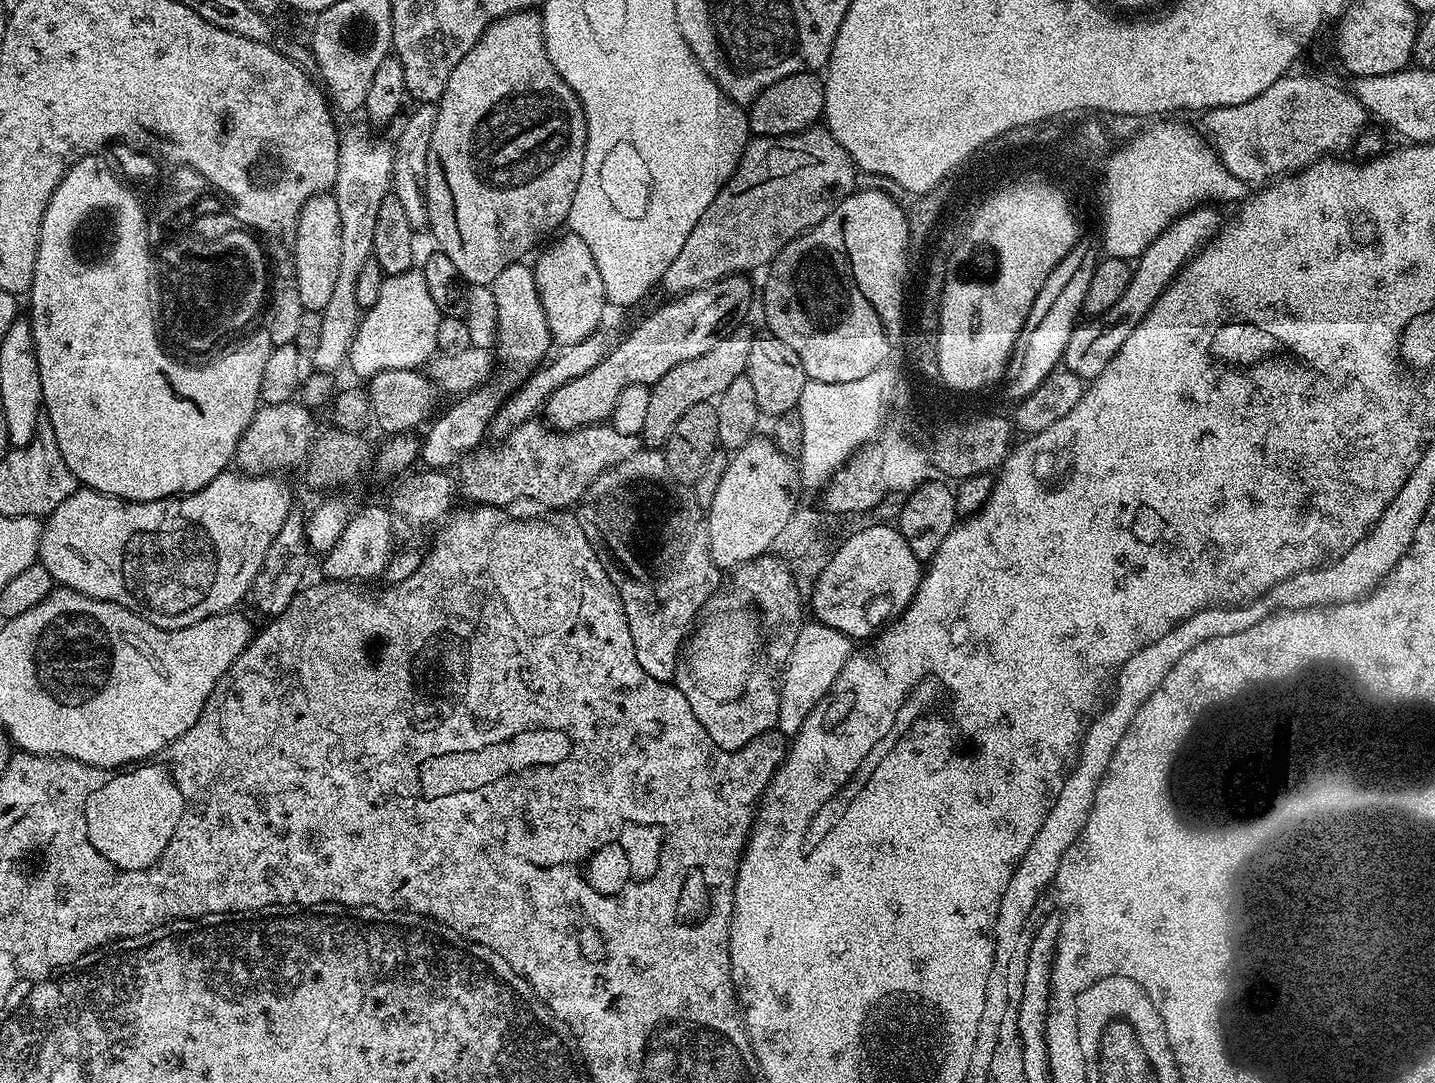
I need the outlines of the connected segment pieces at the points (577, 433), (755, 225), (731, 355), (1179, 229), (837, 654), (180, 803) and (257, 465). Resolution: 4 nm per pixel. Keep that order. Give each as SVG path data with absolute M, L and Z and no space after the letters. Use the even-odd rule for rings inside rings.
M536 418L526 420L503 440L493 443L493 448L485 447L463 458L458 470L464 475L464 492L473 500L473 505L507 510L517 518L543 518L555 511L565 511L579 503L594 478L642 448L642 440L637 433L628 435L606 422L559 433L538 421Z
M813 126L804 132L789 136L757 136L749 139L734 174L718 190L718 198L706 206L706 214L698 218L698 226L690 230L682 250L670 262L666 274L660 279L659 287L668 291L669 297L683 296L707 284L725 280L727 276L751 273L751 268L763 269L781 252L791 240L813 228L839 200L846 199L857 187L858 169L850 154L841 146L824 126Z
M733 327L717 344L710 346L706 354L690 362L678 362L674 370L666 370L666 374L662 374L662 378L658 378L658 382L647 389L648 401L644 404L642 440L649 449L659 449L667 442L674 426L690 406L715 401L722 390L726 390L730 382L734 382L734 378L747 373L754 336L740 327Z
M1215 207L1189 208L1188 211L1180 213L1180 217L1173 224L1166 226L1166 230L1162 230L1162 234L1154 238L1154 242L1150 242L1147 250L1135 261L1134 275L1130 286L1126 286L1126 294L1122 294L1122 298L1118 298L1118 302L1114 302L1114 306L1110 306L1106 314L1085 319L1073 328L1070 340L1066 342L1063 367L1078 374L1078 378L1082 378L1085 382L1090 382L1095 376L1102 374L1102 370L1106 370L1110 358L1114 358L1114 354L1122 350L1122 342L1126 342L1134 326L1138 326L1138 322L1146 318L1146 314L1167 290L1171 280L1205 243L1220 231L1222 219L1220 220L1219 214L1212 208Z
M815 622L801 623L795 649L792 651L796 658L794 658L794 662L788 662L788 665L784 667L784 674L780 682L778 728L785 737L795 737L802 722L806 722L810 710L814 710L817 702L825 699L831 692L832 683L838 678L842 666L846 666L848 657L852 655L853 651L853 641L838 630Z
M150 762L111 775L109 780L87 796L86 818L87 838L96 853L102 854L107 861L124 872L140 872L159 860L173 837L174 830L184 816L185 802L177 784L173 782L171 771L164 765Z
M289 402L283 408L279 404L265 404L257 408L236 447L236 460L241 463L238 464L239 471L250 476L267 476L283 473L283 468L292 468L299 460L301 463L314 439L312 416L313 413L299 402ZM280 412L284 412L284 424L280 424Z

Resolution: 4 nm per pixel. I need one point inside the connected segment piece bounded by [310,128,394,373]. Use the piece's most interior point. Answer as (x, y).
(364, 179)

